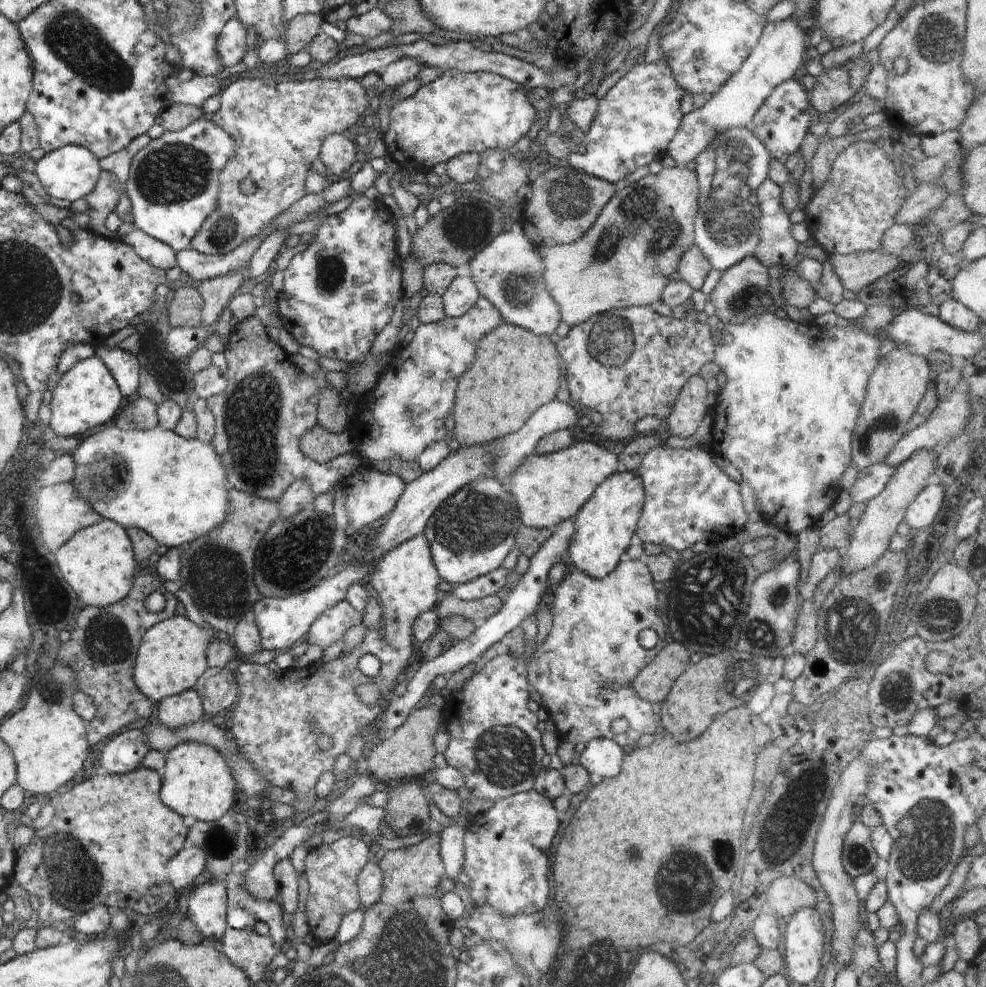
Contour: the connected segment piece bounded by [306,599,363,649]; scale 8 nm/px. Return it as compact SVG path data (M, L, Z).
M346 599L330 606L320 618L316 618L306 636L309 646L320 646L322 649L332 646L344 636L348 628L363 622L361 611L352 608Z

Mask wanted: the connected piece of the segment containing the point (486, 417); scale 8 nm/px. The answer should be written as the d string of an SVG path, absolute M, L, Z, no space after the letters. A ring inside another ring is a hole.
M506 322L486 333L478 342L472 366L458 378L452 410L455 420L453 438L461 447L470 447L487 444L520 430L538 408L556 399L561 378L559 360L557 346L549 336L537 335Z

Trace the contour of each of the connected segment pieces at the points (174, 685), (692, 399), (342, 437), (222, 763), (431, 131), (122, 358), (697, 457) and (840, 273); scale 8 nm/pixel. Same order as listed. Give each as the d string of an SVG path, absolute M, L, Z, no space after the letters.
M178 614L157 622L145 632L140 650L137 651L135 673L137 687L154 704L166 696L176 696L185 690L193 689L198 678L208 668L206 650L214 638L231 640L227 634L206 630L188 617Z
M700 375L691 376L676 399L666 419L669 433L680 438L692 436L706 414L709 392L706 380Z
M316 423L312 430L300 437L302 454L311 457L318 463L330 462L353 451L350 430L342 433L328 432L325 427Z
M180 742L165 754L161 801L180 816L212 822L232 811L236 805L236 783L224 756L202 742Z
M445 70L436 80L418 87L414 96L398 102L390 111L390 127L384 132L387 154L400 168L427 174L436 164L448 162L462 153L482 154L491 149L506 150L526 135L536 120L536 109L522 85L491 72L467 73Z
M102 345L95 349L95 356L105 361L117 384L121 385L122 396L132 396L140 390L140 360L133 353Z
M665 444L656 446L642 458L642 462L635 472L636 476L640 476L645 495L642 514L636 524L635 537L638 541L663 547L668 546L668 548L682 552L702 540L705 540L710 547L717 547L718 542L722 542L730 536L742 536L749 513L742 504L739 484L730 479L714 463L713 456L704 446L692 447L689 450L673 449Z
M874 250L853 252L849 255L831 255L829 262L834 274L840 278L843 288L858 294L878 278L892 272L900 264L901 258Z

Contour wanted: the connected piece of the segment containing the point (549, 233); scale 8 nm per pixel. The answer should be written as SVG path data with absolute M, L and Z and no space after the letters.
M565 162L539 175L533 184L533 191L530 200L524 202L516 224L522 224L528 242L542 247L572 243L584 236L608 204L608 198L616 194L612 183L571 168Z

